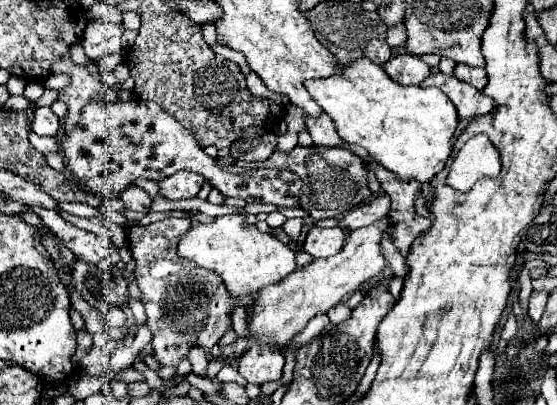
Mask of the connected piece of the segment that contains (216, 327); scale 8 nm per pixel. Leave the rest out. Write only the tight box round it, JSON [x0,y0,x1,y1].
[128,218,254,366]

